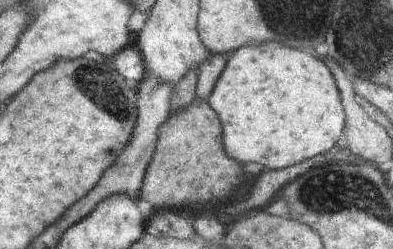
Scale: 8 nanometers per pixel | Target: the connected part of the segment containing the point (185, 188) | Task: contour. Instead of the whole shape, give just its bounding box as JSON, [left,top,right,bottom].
[137,96,244,211]

